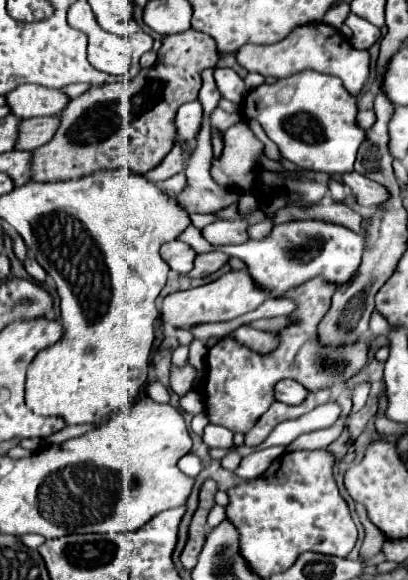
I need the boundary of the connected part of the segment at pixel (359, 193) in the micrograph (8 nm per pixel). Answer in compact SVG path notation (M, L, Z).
M357 172L343 174L343 176L341 176L341 182L351 188L357 204L367 206L367 208L371 208L373 204L381 204L381 202L387 200L387 196L389 196L387 190L385 190L381 184L377 184L377 182L373 182L373 180L367 180L365 176L361 176L361 174L357 174Z

